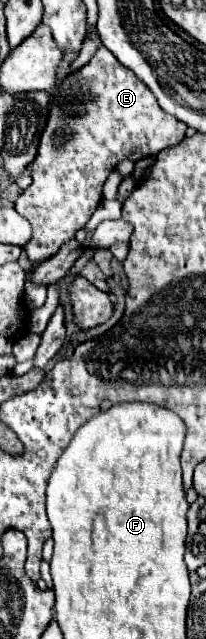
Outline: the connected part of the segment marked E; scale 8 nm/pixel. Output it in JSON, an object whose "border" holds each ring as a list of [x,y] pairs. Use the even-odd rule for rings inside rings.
{"border":[[[102,46],[84,68],[68,74],[58,82],[56,88],[58,94],[52,102],[48,126],[40,138],[38,156],[30,164],[34,182],[16,200],[16,210],[32,224],[34,230],[32,240],[26,244],[26,254],[34,264],[42,264],[44,260],[54,256],[60,246],[90,220],[102,200],[102,186],[120,160],[128,158],[132,162],[138,162],[146,156],[156,156],[160,150],[176,146],[184,138],[188,128],[180,120],[174,120],[174,116],[162,112],[150,88],[146,88],[146,84],[142,84],[134,76],[134,72],[122,68],[122,64],[114,60],[114,54]]]}

